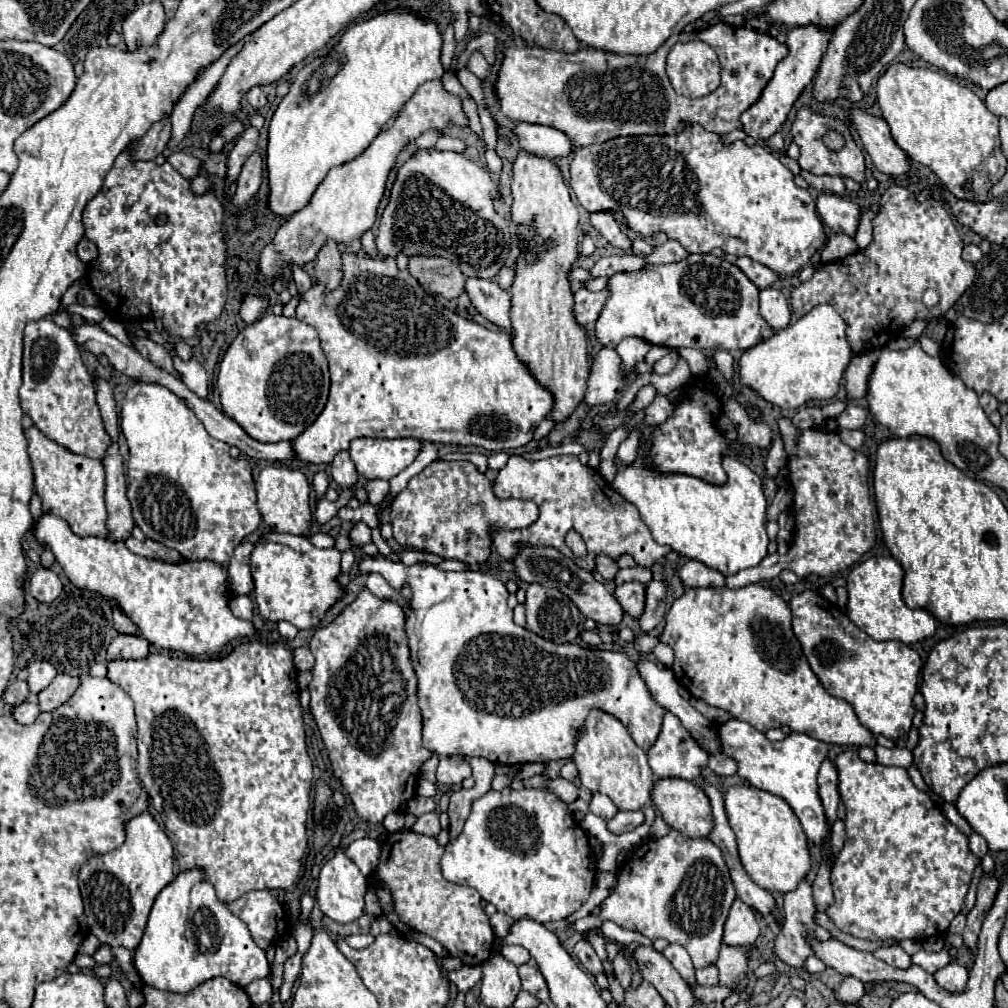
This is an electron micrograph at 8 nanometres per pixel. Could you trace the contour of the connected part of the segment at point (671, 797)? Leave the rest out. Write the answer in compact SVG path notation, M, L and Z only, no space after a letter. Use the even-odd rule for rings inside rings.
M657 780L651 788L651 802L655 804L657 812L663 816L663 820L677 832L689 836L689 838L703 838L713 828L713 816L709 798L705 792L691 780Z

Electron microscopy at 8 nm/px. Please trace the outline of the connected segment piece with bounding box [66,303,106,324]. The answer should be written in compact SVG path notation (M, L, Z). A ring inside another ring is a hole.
M77 303L70 305L66 309L70 314L78 314L86 321L99 324L105 317L105 311L102 308L93 306L81 306Z

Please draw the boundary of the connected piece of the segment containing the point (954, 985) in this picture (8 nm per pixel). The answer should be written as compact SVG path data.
M957 962L947 964L945 968L941 968L941 970L935 972L935 982L941 988L949 990L949 992L961 992L965 988L965 984L967 984L967 978L969 978L967 968L961 966L961 964L957 964Z

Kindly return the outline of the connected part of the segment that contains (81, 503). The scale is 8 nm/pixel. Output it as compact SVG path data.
M37 426L27 428L25 436L35 474L35 492L43 502L43 512L65 520L77 536L107 536L103 464L89 456L75 454L55 440L49 440Z

